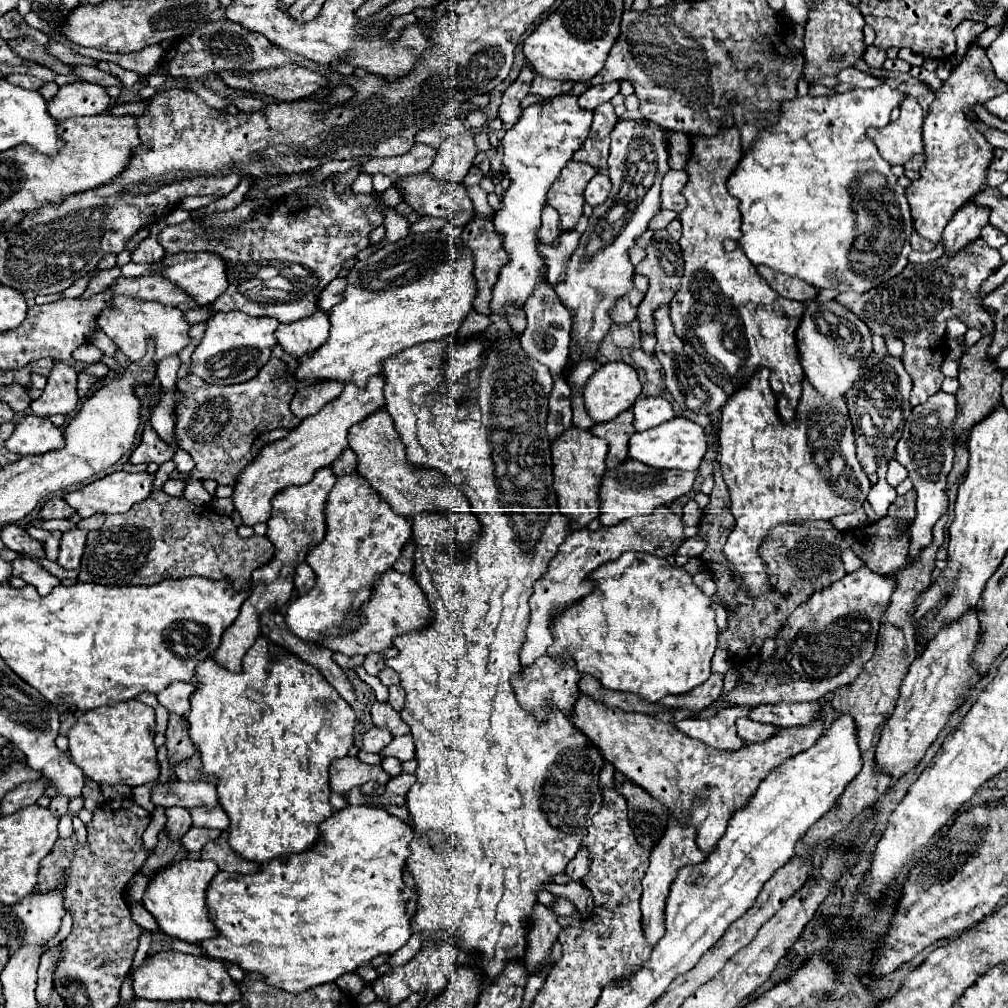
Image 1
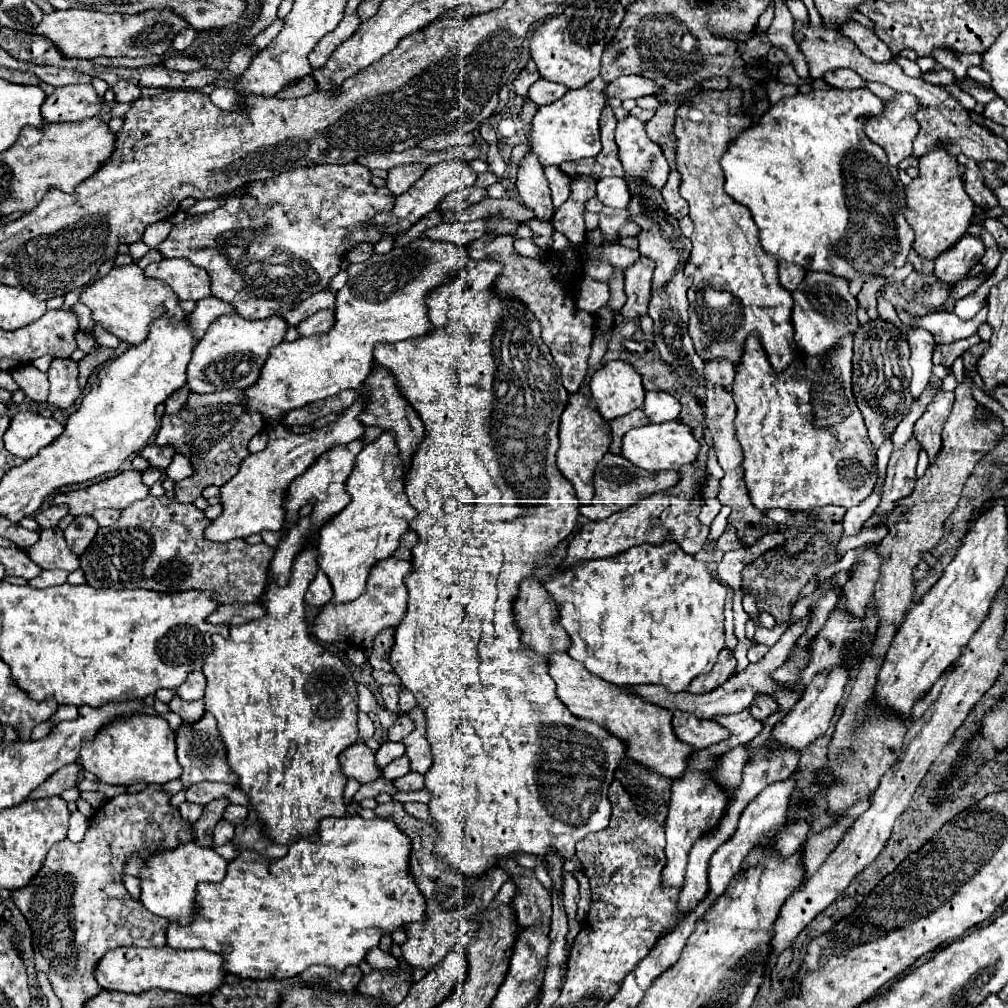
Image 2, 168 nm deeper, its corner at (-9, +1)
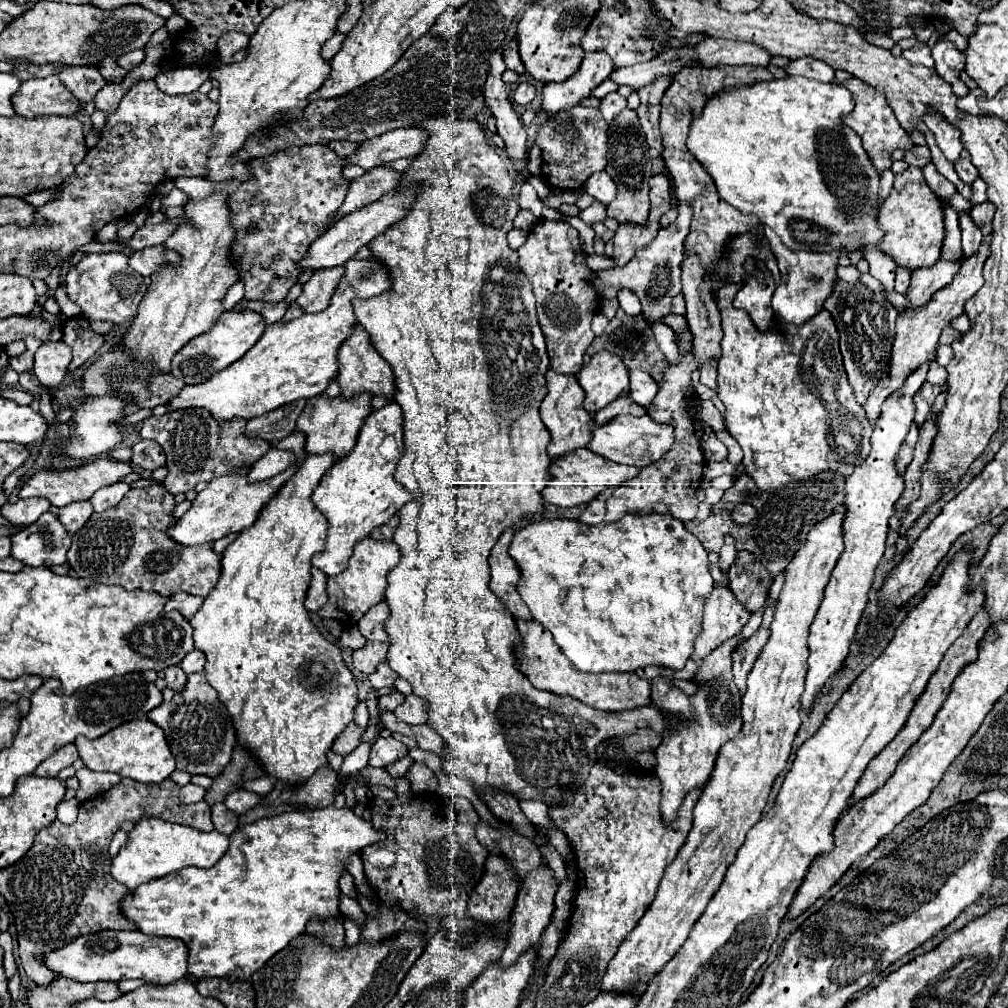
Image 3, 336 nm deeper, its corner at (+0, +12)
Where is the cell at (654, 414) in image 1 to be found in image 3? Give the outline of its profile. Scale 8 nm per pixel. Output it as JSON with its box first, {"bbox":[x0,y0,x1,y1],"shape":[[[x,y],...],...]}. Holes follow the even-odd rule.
{"bbox":[629,369,657,407],"shape":[[[633,369],[629,371],[629,381],[629,397],[641,407],[649,407],[657,391],[657,383],[653,381],[653,377],[645,369]]]}

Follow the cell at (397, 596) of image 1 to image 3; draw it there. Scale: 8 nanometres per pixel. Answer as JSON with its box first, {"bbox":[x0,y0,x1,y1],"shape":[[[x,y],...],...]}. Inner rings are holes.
{"bbox":[319,539,399,625],"shape":[[[361,539],[353,545],[353,555],[349,557],[349,567],[327,579],[327,593],[329,601],[319,611],[319,617],[325,619],[339,619],[345,625],[357,625],[357,621],[365,615],[367,609],[371,609],[373,603],[379,603],[385,599],[383,591],[387,587],[387,573],[399,563],[399,547],[393,541],[377,541],[377,539]]]}

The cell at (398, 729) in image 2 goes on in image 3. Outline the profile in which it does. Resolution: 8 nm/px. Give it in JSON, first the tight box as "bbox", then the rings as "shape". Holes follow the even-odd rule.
{"bbox":[395,693,427,725],"shape":[[[411,693],[395,709],[395,717],[401,719],[401,721],[405,721],[405,723],[411,723],[411,725],[415,725],[415,723],[427,723],[427,703],[419,695]]]}

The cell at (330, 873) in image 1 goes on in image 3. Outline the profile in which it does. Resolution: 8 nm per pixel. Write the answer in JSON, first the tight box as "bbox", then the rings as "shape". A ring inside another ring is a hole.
{"bbox":[119,805,383,983],"shape":[[[329,805],[325,809],[284,812],[283,815],[247,823],[231,833],[229,849],[215,867],[185,867],[177,873],[135,887],[121,899],[119,907],[123,917],[135,923],[141,933],[181,939],[189,951],[187,973],[193,979],[227,977],[233,983],[235,977],[249,981],[259,967],[263,967],[293,937],[305,931],[309,919],[341,915],[337,881],[345,867],[345,859],[371,843],[379,843],[379,839],[383,839],[383,835],[379,835],[371,823],[357,817],[349,807],[335,809]],[[315,875],[321,875],[323,883],[315,885]]]}

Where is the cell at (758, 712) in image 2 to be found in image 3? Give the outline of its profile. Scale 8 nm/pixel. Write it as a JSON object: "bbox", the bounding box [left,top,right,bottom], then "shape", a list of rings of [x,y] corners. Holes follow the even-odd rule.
{"bbox":[731,627,769,693],"shape":[[[759,627],[749,639],[745,639],[743,643],[739,643],[733,653],[731,653],[731,659],[733,659],[733,677],[735,677],[735,683],[737,687],[741,689],[741,693],[745,691],[745,679],[759,655],[759,649],[763,647],[763,643],[767,643],[769,639],[769,629],[765,627]]]}

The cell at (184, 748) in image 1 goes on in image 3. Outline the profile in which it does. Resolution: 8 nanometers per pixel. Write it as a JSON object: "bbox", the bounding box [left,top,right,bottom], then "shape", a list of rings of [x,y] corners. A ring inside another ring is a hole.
{"bbox":[165,665,185,691],"shape":[[[171,665],[165,669],[165,681],[173,691],[181,691],[183,683],[185,683],[185,673],[181,671],[181,665]]]}

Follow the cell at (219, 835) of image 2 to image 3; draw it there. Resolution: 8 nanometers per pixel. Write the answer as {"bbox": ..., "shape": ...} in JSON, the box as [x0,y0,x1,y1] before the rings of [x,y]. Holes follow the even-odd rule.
{"bbox":[211,803,239,835],"shape":[[[217,803],[211,807],[211,819],[213,819],[213,825],[217,831],[221,831],[223,835],[231,835],[237,827],[239,827],[239,815],[229,811],[225,807],[225,803]]]}

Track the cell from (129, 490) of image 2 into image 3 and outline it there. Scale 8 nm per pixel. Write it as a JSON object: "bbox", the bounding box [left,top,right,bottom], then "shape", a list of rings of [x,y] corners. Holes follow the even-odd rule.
{"bbox":[19,459,131,507],"shape":[[[95,459],[91,463],[85,463],[81,467],[75,469],[63,469],[63,471],[53,471],[53,469],[41,469],[37,471],[31,479],[27,479],[27,483],[21,487],[19,491],[19,499],[25,497],[45,497],[51,501],[51,505],[55,507],[65,507],[73,501],[85,501],[91,499],[93,493],[101,487],[113,485],[117,483],[123,475],[131,473],[131,465],[115,461],[115,459]]]}

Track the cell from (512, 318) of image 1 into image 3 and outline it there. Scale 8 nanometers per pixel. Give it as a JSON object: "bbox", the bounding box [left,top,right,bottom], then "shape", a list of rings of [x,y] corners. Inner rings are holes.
{"bbox":[519,221,599,375],"shape":[[[541,221],[531,229],[523,247],[519,247],[519,265],[537,297],[537,319],[547,341],[551,367],[559,373],[577,375],[583,355],[595,337],[591,319],[599,309],[599,295],[591,285],[593,271],[581,251],[577,229],[565,223]]]}

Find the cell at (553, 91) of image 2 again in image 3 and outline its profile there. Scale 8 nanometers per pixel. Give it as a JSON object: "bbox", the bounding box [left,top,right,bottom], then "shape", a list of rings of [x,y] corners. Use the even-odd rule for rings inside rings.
{"bbox":[513,81,537,107],"shape":[[[531,81],[529,83],[519,83],[517,89],[515,89],[515,95],[513,95],[513,101],[521,107],[527,107],[535,99],[535,93],[537,93],[537,89]]]}

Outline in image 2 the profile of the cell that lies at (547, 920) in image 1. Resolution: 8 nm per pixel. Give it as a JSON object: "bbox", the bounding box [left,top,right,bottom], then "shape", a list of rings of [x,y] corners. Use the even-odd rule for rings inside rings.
{"bbox":[512,878,552,930],"shape":[[[514,878],[520,892],[512,900],[512,908],[516,914],[516,922],[520,930],[536,926],[536,924],[550,924],[552,922],[552,900],[548,890],[530,878]]]}

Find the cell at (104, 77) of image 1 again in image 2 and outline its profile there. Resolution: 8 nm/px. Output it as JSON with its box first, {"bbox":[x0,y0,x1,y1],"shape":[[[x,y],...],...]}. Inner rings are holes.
{"bbox":[114,80,140,102],"shape":[[[126,80],[116,82],[114,92],[116,92],[118,102],[130,102],[130,100],[140,98],[140,86],[134,86],[132,82],[126,82]]]}

